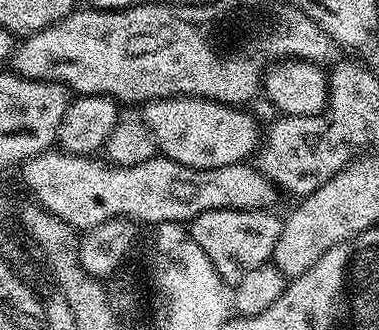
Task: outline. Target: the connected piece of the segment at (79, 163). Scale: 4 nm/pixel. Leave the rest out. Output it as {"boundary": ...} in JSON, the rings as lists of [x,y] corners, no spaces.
{"boundary":[[[51,150],[42,152],[38,156],[27,160],[25,164],[21,165],[20,172],[22,172],[22,180],[26,183],[26,188],[31,192],[33,203],[39,204],[41,208],[47,208],[56,218],[60,218],[64,222],[68,222],[75,228],[75,230],[87,230],[94,226],[99,226],[102,222],[107,222],[108,219],[133,220],[139,225],[150,224],[149,226],[157,226],[159,224],[180,224],[185,225],[187,222],[194,220],[200,214],[204,214],[208,210],[270,210],[275,206],[274,203],[280,199],[278,190],[274,187],[266,176],[260,174],[257,167],[253,163],[243,162],[240,164],[233,164],[232,166],[216,166],[212,170],[200,170],[192,166],[184,166],[180,162],[172,162],[168,157],[161,154],[152,157],[148,162],[140,162],[140,166],[124,166],[120,167],[118,164],[111,164],[102,158],[95,158],[94,156],[73,156],[71,152],[63,152],[61,150]]]}

